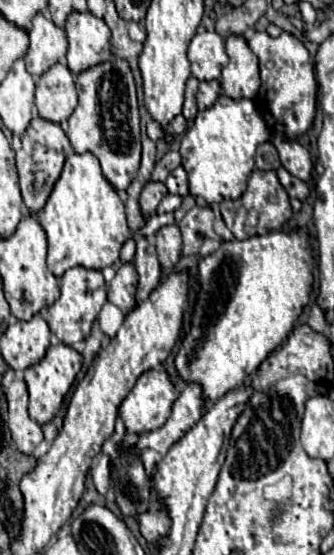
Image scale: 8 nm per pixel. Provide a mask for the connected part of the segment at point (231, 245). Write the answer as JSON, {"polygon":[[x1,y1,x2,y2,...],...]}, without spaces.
{"polygon":[[303,228,289,234,271,232,247,240,223,242,217,252,199,262,201,292,193,308,191,328,181,340,181,348,175,356,175,368,185,382,199,382,203,386,203,396,207,402,215,402,225,392,235,390,249,380,259,368,261,360,265,360,265,356,269,356,269,352,273,352,291,332,303,306,309,302,309,292,313,286,309,246,309,234]]}

